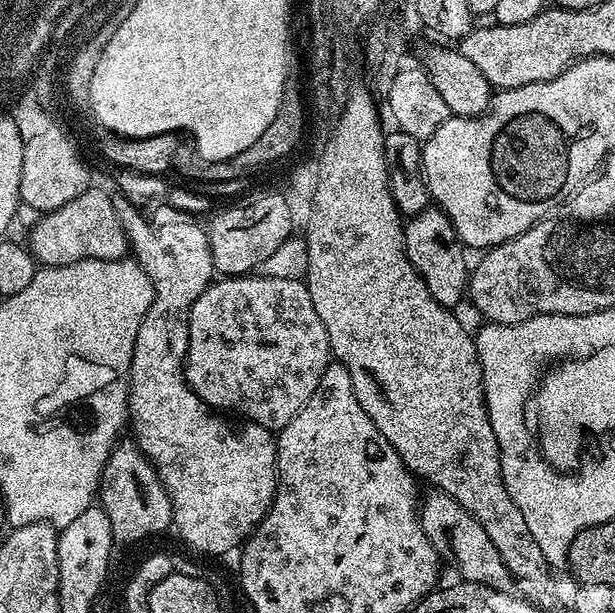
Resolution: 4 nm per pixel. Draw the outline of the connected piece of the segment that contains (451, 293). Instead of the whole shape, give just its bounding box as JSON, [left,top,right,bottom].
[404,205,468,309]

